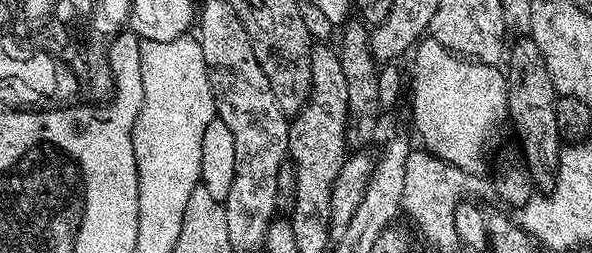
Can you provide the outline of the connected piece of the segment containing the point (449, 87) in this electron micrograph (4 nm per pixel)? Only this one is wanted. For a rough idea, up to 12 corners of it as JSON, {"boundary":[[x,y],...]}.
{"boundary":[[425,36],[412,122],[468,174],[509,121],[508,79]]}

